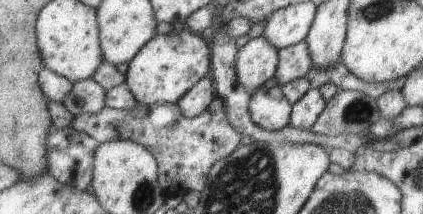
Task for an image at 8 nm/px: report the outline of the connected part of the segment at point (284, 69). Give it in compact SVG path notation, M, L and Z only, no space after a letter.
M298 42L297 44L277 50L278 64L274 78L278 85L286 84L298 78L305 78L306 72L312 66L312 58L308 54L308 46L306 42Z

